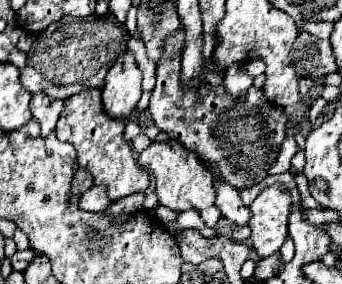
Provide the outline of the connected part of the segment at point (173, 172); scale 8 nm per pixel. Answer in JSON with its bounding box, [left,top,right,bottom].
[138,141,220,227]

